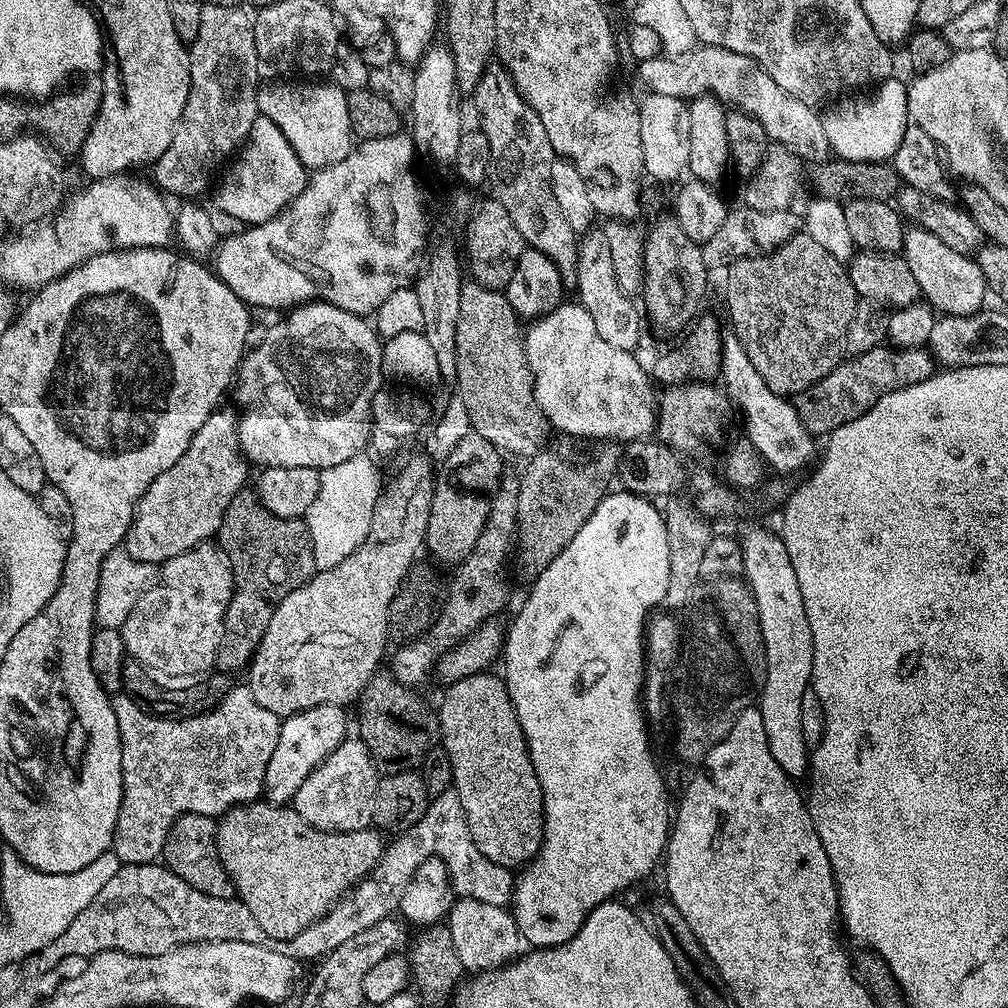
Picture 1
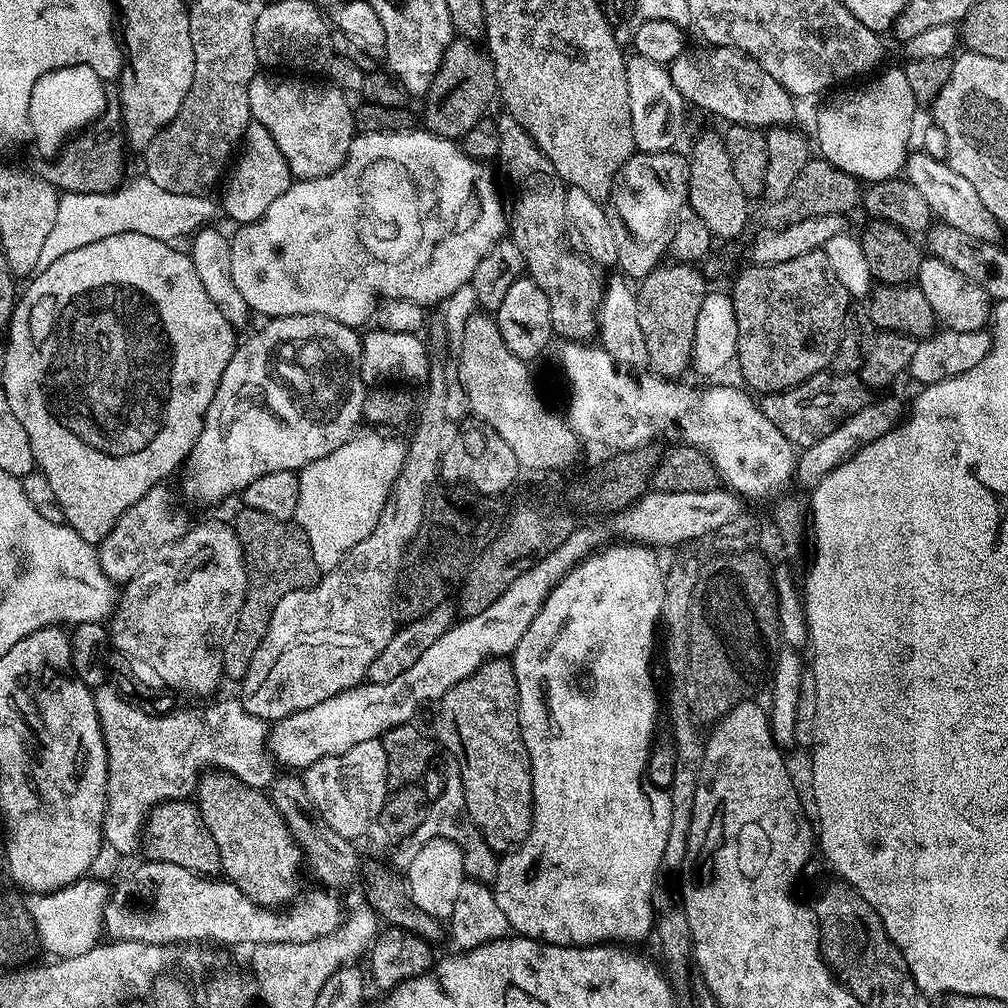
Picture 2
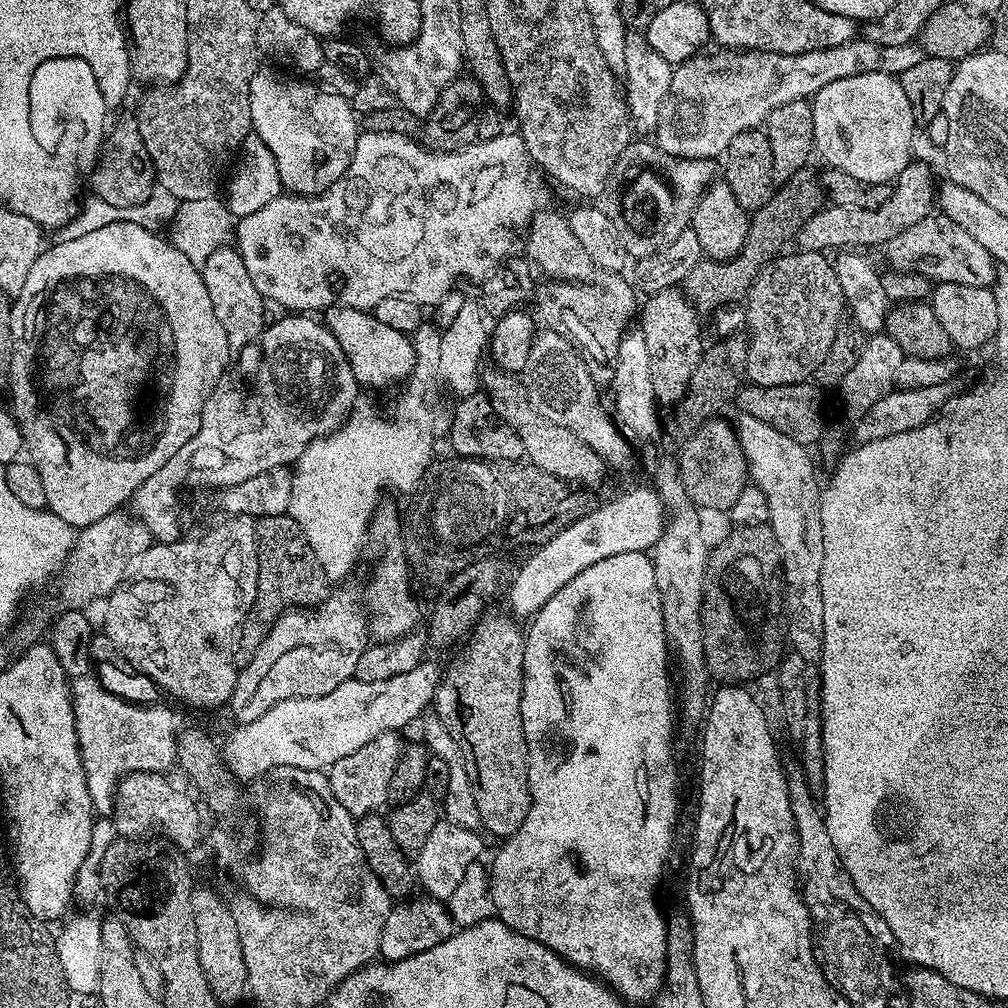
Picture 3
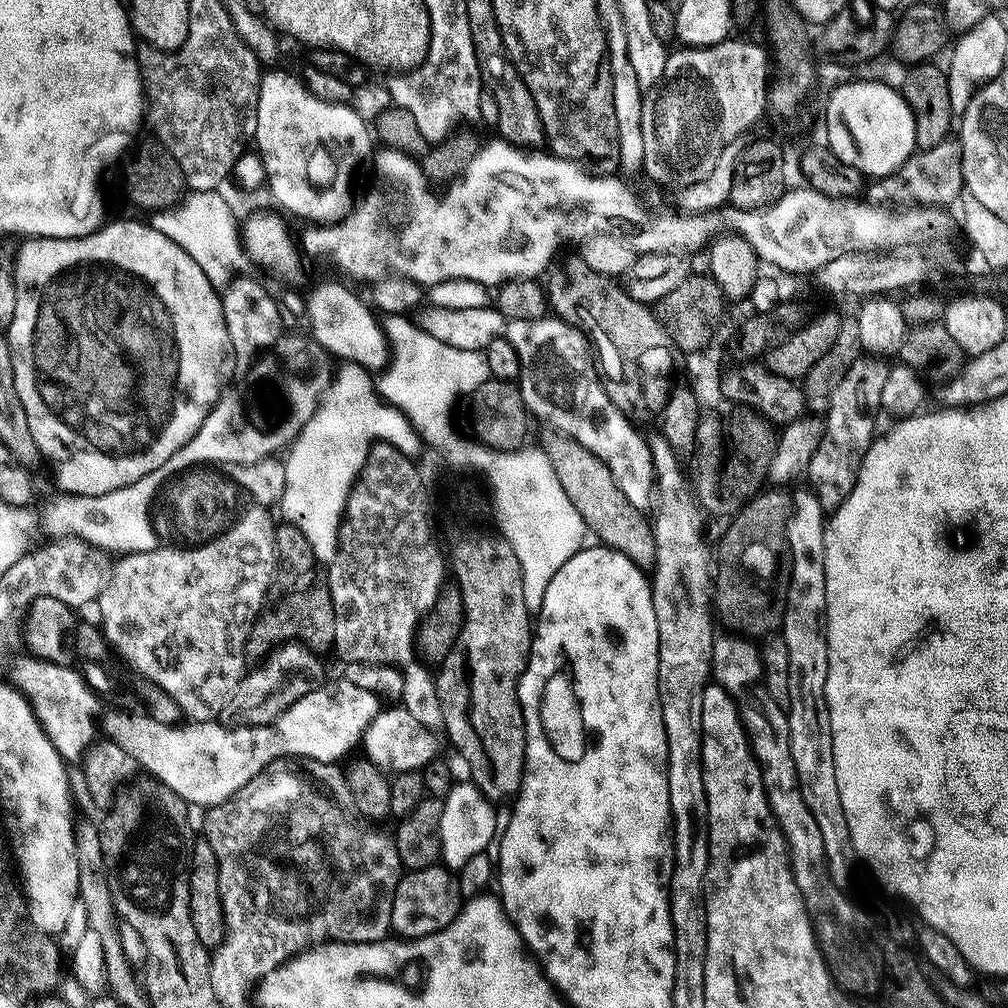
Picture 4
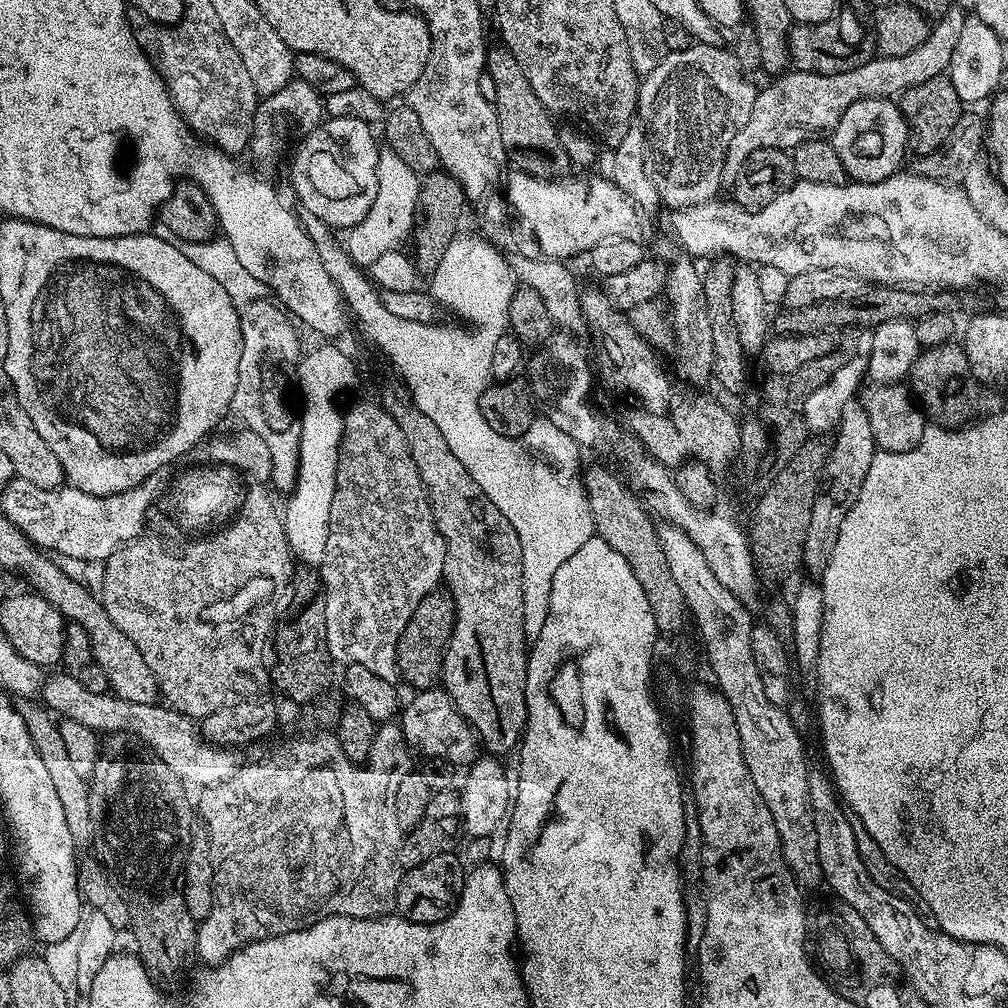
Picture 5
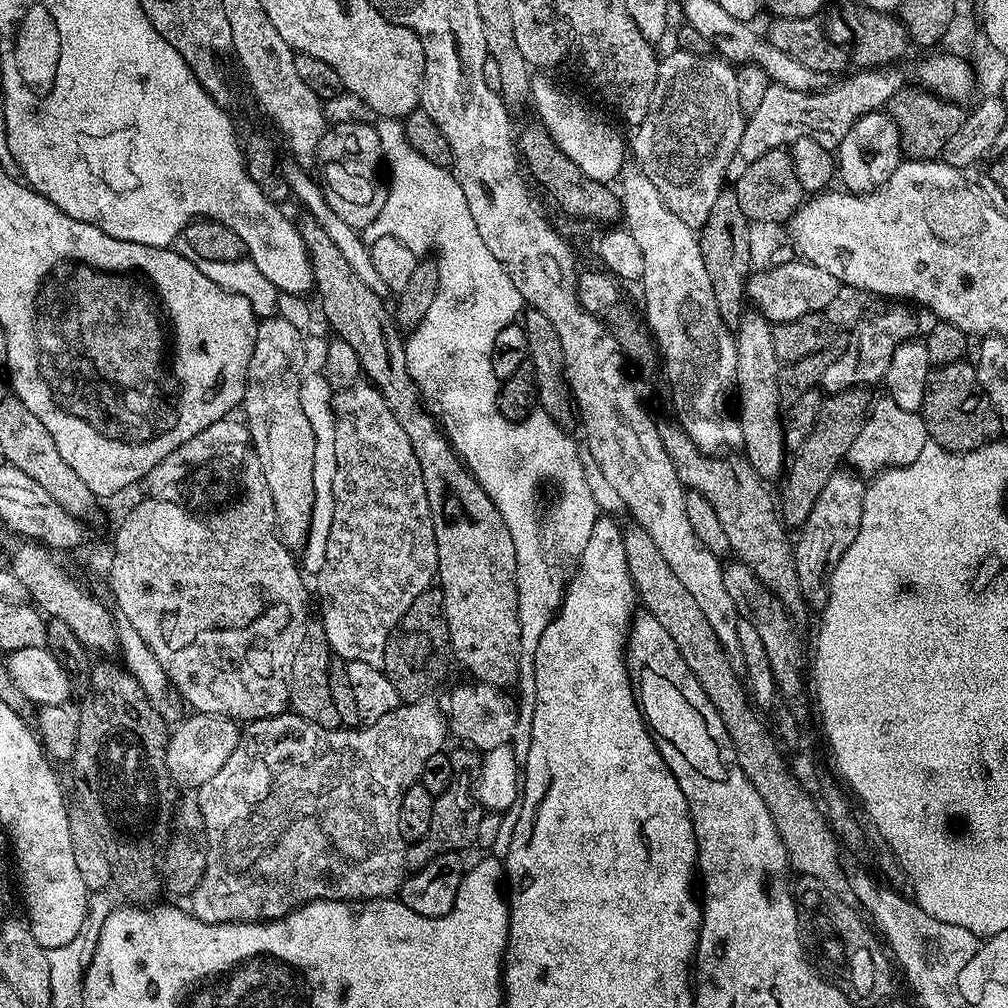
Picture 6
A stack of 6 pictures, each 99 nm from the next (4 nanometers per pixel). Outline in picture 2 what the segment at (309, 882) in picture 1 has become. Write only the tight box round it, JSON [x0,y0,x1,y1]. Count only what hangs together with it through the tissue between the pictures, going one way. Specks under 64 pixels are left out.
[194,770,305,910]

